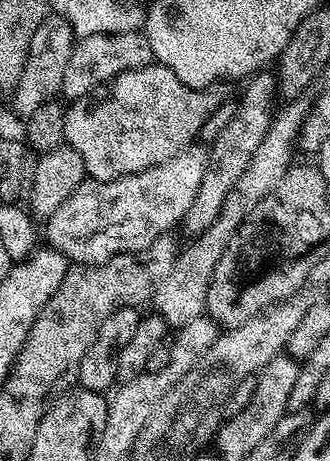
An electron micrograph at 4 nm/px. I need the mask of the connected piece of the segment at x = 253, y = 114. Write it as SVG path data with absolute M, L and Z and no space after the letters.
M270 69L256 71L245 80L244 86L246 88L243 89L242 96L236 99L232 121L228 121L228 126L220 132L220 137L216 137L213 143L209 144L210 160L204 173L204 181L200 181L200 193L196 193L196 201L192 201L188 213L180 224L181 230L187 231L187 236L193 237L204 233L204 229L208 229L212 221L216 221L216 213L220 213L224 197L232 193L232 185L236 185L244 169L248 169L252 153L256 153L260 141L264 141L264 133L268 133L270 123L274 119L276 110L274 99L279 98L275 72Z

